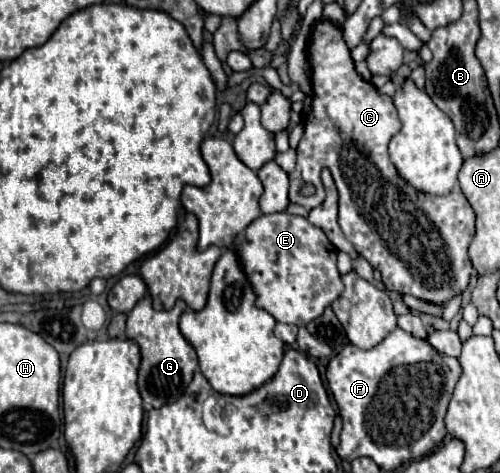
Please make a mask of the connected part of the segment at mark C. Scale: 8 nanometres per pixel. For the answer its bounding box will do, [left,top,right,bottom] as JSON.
[289,19,475,303]

